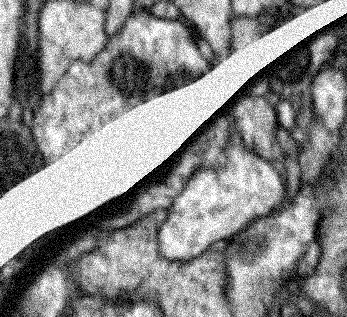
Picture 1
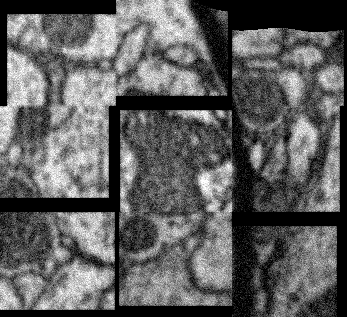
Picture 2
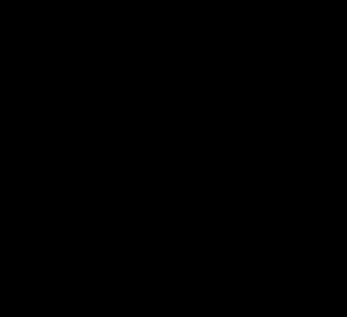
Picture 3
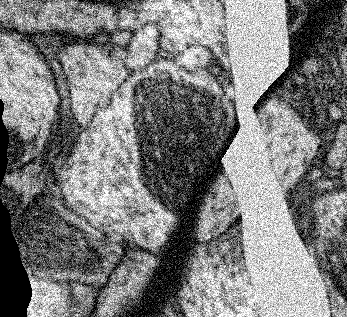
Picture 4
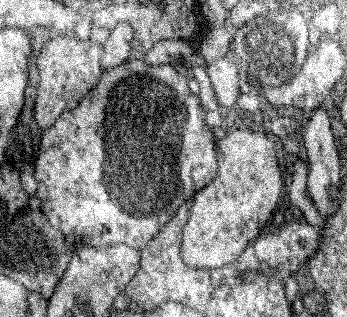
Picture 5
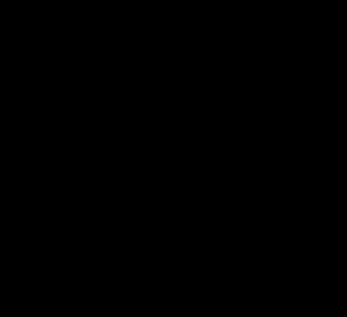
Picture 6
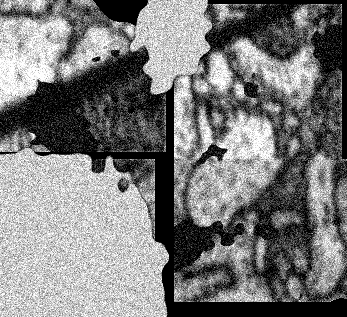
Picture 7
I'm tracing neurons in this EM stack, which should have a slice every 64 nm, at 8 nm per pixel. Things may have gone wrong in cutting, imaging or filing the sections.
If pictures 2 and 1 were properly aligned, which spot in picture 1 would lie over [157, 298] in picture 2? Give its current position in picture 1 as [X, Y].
[136, 270]

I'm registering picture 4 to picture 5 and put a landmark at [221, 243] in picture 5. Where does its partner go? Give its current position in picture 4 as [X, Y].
[215, 218]

